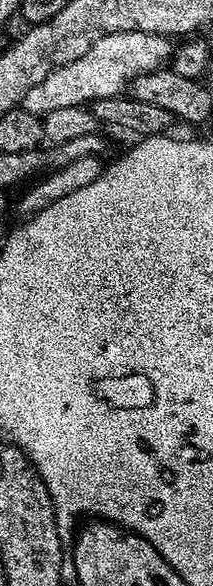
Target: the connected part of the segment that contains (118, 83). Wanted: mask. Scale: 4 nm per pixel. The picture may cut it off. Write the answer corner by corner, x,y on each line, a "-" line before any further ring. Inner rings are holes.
118,32
102,36
90,48
90,52
86,52
86,56
78,56
78,60
50,72
42,84
30,88
22,103
23,109
43,116
52,109
83,107
98,98
123,95
133,78
161,69
169,61
174,46
168,42
171,41
163,34
146,32

